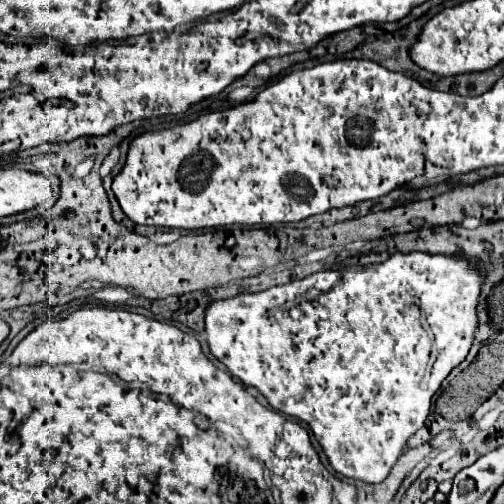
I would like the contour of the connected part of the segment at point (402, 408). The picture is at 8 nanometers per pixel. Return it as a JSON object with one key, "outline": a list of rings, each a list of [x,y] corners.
{"outline":[[[396,252],[388,260],[380,264],[370,264],[364,270],[326,270],[326,272],[310,274],[302,280],[288,282],[284,286],[274,286],[264,292],[238,294],[228,300],[214,300],[206,306],[206,312],[204,312],[206,342],[214,358],[218,358],[232,376],[236,376],[246,386],[256,386],[276,410],[288,416],[296,416],[298,420],[306,422],[310,430],[314,432],[314,436],[318,438],[320,446],[324,448],[332,468],[338,474],[346,478],[362,480],[368,484],[378,484],[390,474],[408,438],[418,428],[424,426],[430,412],[432,396],[438,392],[442,380],[452,372],[452,368],[456,368],[468,356],[474,334],[478,330],[476,308],[478,308],[478,298],[480,298],[484,280],[486,280],[486,274],[482,272],[482,268],[472,266],[468,258],[448,256],[448,254],[428,254],[428,252],[408,252],[408,254]]]}

